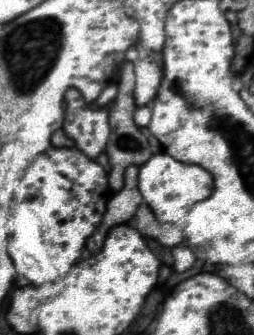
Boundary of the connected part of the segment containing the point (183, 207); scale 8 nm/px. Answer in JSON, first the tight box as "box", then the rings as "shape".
{"box":[138,152,213,222],"shape":[[[161,152],[151,156],[151,160],[139,168],[138,189],[159,222],[179,222],[197,202],[211,196],[213,176],[201,166],[181,164],[169,154]]]}

